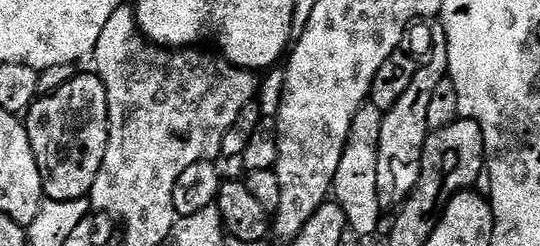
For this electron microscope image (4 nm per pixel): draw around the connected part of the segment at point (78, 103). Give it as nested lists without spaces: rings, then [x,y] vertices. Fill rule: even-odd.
[[[92,72],[77,73],[76,77],[70,80],[70,84],[58,88],[53,94],[37,97],[28,109],[26,125],[30,144],[34,148],[34,160],[38,160],[45,199],[49,202],[61,202],[88,198],[91,195],[94,180],[102,168],[108,143],[108,101],[102,80]]]

